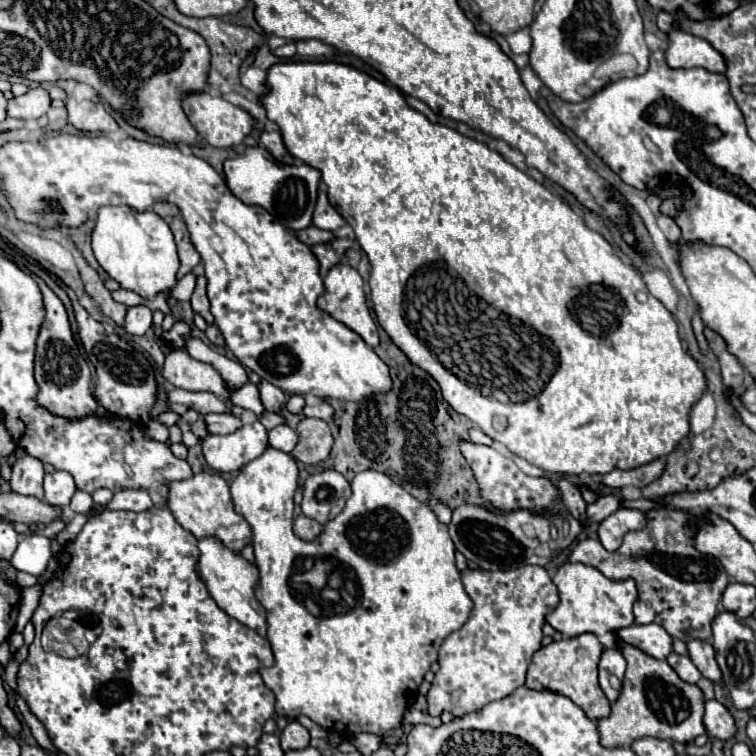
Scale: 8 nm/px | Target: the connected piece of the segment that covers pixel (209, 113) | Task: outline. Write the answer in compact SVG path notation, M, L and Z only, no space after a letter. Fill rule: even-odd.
M196 92L196 94L186 94L184 100L182 100L182 106L184 106L184 112L188 116L188 120L192 122L192 126L196 128L196 132L200 134L200 138L204 138L210 146L216 146L216 148L234 148L238 144L242 144L242 140L252 132L254 128L254 120L252 116L230 104L228 100L224 100L222 96L218 98L212 98L208 92Z

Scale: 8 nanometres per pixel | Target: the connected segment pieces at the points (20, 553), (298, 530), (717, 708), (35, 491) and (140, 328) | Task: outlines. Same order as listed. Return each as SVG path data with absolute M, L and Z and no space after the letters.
M32 534L32 536L26 536L18 544L18 548L16 548L14 556L10 558L10 562L20 572L40 576L40 574L44 574L50 556L52 556L50 538L46 538L42 534Z
M298 516L298 518L294 520L294 534L296 534L298 538L306 540L306 542L318 538L320 532L322 532L322 526L320 526L316 520L312 520L312 518Z
M718 700L706 702L706 714L704 714L704 726L710 736L718 740L730 740L736 736L736 722L728 708L720 704Z
M14 448L14 464L12 464L12 490L18 494L28 494L36 498L44 498L42 480L44 480L44 464L24 452L22 448Z
M132 306L132 308L128 308L124 328L130 334L144 336L152 328L152 310L146 308L146 306Z

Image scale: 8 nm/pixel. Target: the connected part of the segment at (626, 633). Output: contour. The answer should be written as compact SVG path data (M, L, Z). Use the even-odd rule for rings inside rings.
M632 624L628 628L620 628L616 630L616 640L636 646L644 654L658 660L664 660L672 652L672 636L662 626L656 624L648 624L648 626Z

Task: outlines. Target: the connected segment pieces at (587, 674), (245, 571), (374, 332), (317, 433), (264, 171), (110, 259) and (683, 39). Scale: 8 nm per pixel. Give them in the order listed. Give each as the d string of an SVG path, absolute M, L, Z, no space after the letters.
M580 634L576 638L552 642L534 654L524 686L532 690L552 690L556 694L562 694L570 698L576 706L580 706L592 720L606 718L610 714L610 702L598 684L598 660L602 650L604 646L594 634Z
M204 538L198 542L200 560L198 560L198 574L206 582L212 598L218 602L218 606L244 626L256 630L260 636L266 636L266 610L260 606L260 602L254 596L254 588L258 586L258 568L244 560L240 554L234 554L226 546L220 544L216 538Z
M338 264L328 272L328 276L324 278L324 284L326 284L326 294L318 300L318 306L322 310L326 310L328 314L332 314L336 320L344 322L356 334L360 334L368 346L378 346L380 344L378 328L370 316L370 308L368 308L366 296L364 296L364 280L360 278L360 274L348 264Z
M304 418L296 424L298 444L292 450L292 456L304 464L318 464L328 458L332 448L330 426L318 418Z
M262 146L246 148L236 158L224 162L224 174L228 188L244 204L262 206L272 216L280 220L288 230L304 230L312 224L312 214L316 206L316 188L320 182L320 172L312 166L282 166L272 158L272 154Z
M102 206L96 216L96 224L92 230L92 250L98 264L126 290L140 294L142 298L154 298L158 292L170 292L170 286L176 284L178 272L178 254L172 230L164 218L154 212L138 212L130 206Z
M684 30L670 32L666 62L674 68L706 68L710 72L726 70L726 58L718 50L714 50L710 42Z

